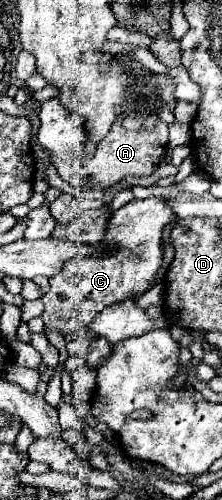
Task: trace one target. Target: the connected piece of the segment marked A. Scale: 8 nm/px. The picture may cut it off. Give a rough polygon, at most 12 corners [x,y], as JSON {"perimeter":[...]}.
{"perimeter":[[57,98],[41,104],[39,144],[63,180],[111,188],[151,176],[167,124],[113,124],[95,154],[81,152],[81,118]]}

